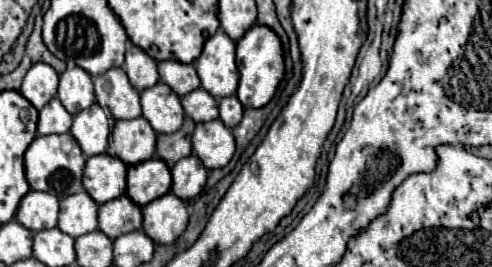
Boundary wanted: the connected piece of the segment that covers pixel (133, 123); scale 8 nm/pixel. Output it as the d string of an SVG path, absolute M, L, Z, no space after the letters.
M143 116L117 120L109 138L107 154L121 158L125 164L137 164L155 156L155 144L157 132Z

